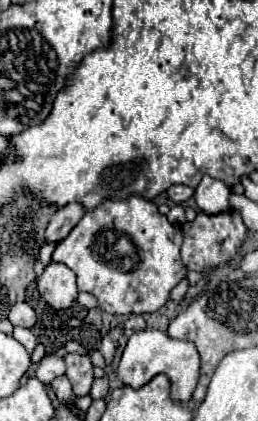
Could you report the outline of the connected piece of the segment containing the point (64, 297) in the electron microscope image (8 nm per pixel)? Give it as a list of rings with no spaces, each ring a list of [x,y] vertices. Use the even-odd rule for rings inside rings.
[[[50,263],[36,285],[40,297],[54,309],[70,309],[78,299],[76,275],[62,263]]]

